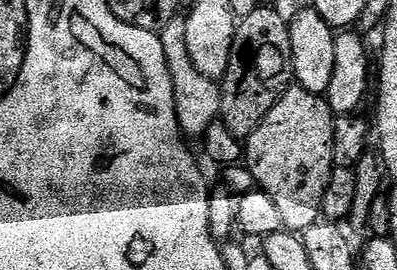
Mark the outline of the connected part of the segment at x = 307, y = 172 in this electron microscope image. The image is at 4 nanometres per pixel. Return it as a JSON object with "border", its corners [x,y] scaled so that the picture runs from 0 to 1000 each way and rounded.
{"border":[[[730,322],[690,381],[685,407],[660,456],[620,511],[620,607],[645,670],[645,700],[690,744],[700,774],[708,837],[748,870],[809,815],[814,726],[821,722],[826,667],[839,633],[836,504],[841,422],[824,370],[804,344],[783,344],[753,322]]]}

